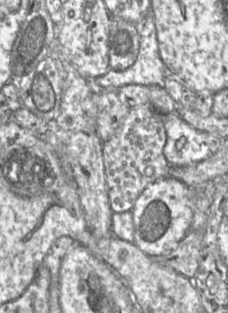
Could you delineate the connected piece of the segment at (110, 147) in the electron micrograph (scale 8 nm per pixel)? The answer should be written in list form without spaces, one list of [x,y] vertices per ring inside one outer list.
[[[137,106],[129,110],[113,136],[103,142],[102,155],[110,207],[113,212],[132,210],[134,203],[150,183],[170,176],[170,164],[163,154],[166,131],[163,117],[150,106]]]

